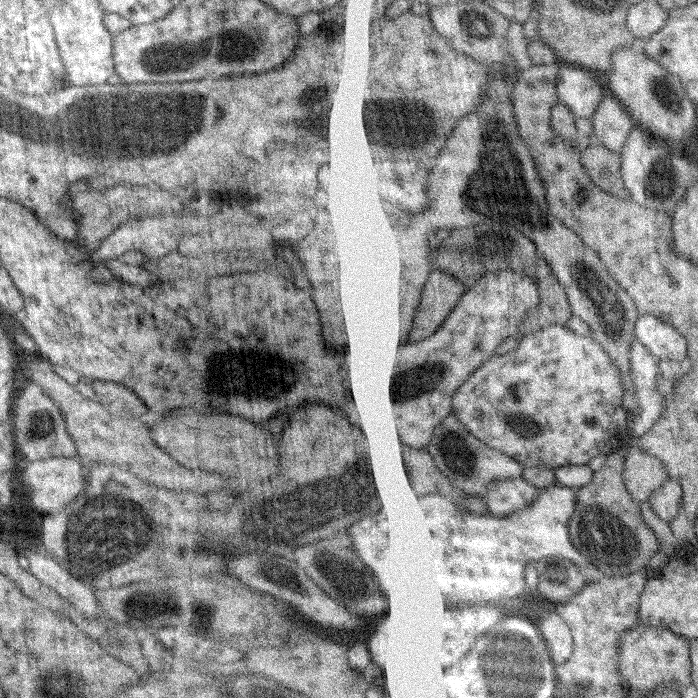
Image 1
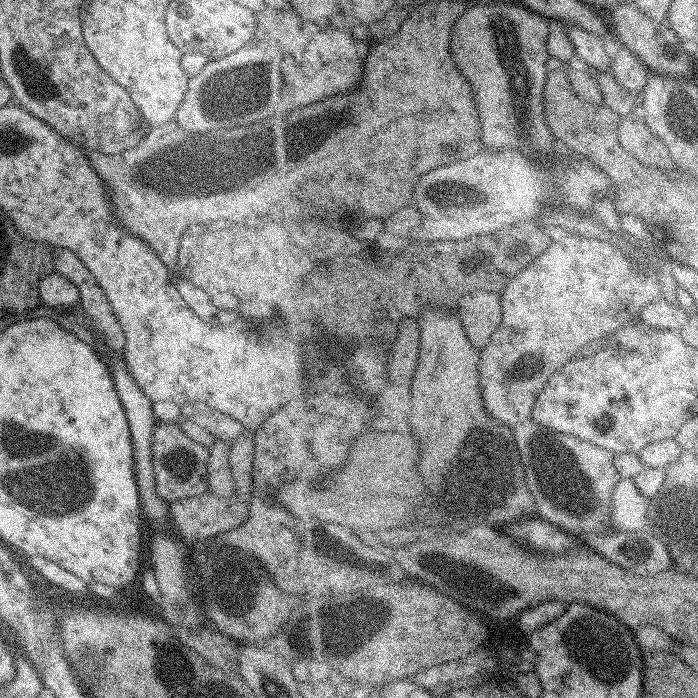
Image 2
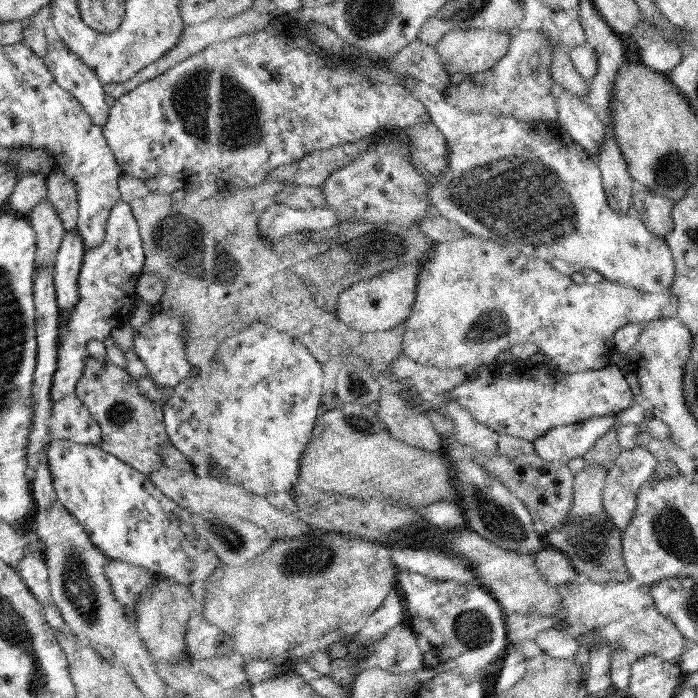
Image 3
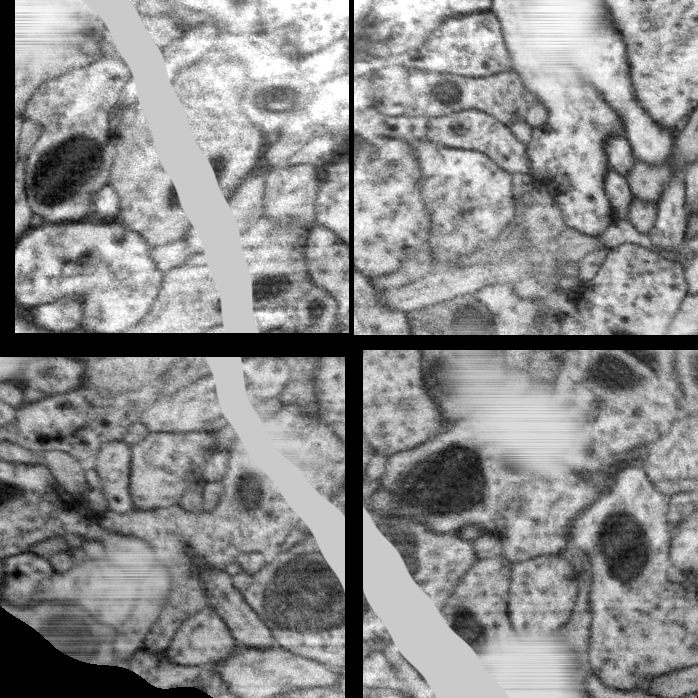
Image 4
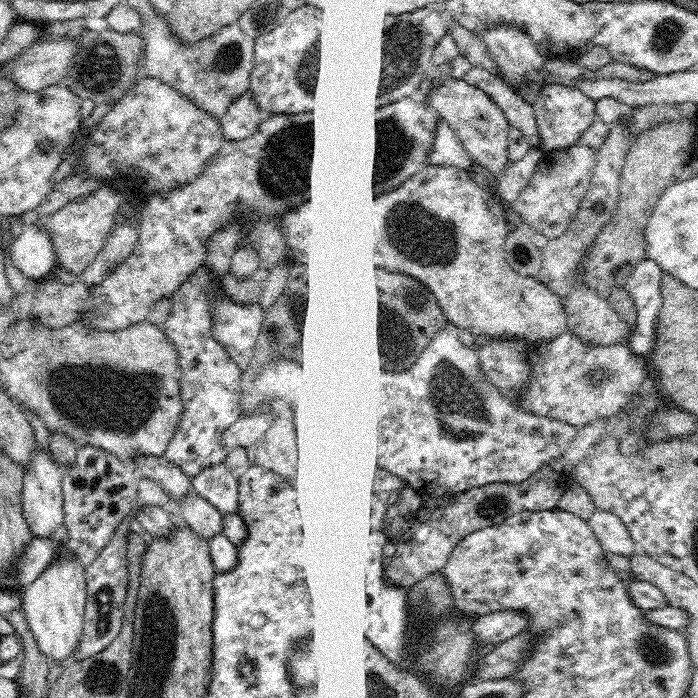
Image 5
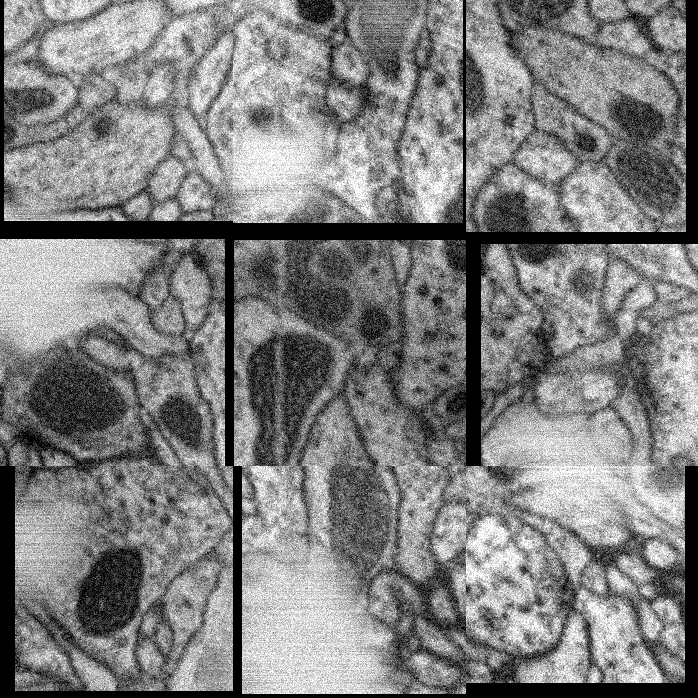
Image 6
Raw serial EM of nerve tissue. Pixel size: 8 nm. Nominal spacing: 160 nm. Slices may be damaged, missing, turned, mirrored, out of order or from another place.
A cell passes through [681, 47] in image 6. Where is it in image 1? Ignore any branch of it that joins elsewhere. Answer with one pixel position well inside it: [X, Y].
[646, 20]

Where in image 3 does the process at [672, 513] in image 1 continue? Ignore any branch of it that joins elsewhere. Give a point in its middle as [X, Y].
[635, 469]

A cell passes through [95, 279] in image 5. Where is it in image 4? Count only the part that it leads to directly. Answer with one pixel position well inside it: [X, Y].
[639, 625]

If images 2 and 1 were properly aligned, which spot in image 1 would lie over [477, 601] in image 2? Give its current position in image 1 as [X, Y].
[344, 600]

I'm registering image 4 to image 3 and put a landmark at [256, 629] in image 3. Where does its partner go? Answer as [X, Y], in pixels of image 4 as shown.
[197, 69]

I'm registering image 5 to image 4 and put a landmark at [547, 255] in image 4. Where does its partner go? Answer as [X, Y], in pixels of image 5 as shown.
[278, 427]

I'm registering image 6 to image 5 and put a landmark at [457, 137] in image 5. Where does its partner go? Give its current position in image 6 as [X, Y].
[571, 330]

